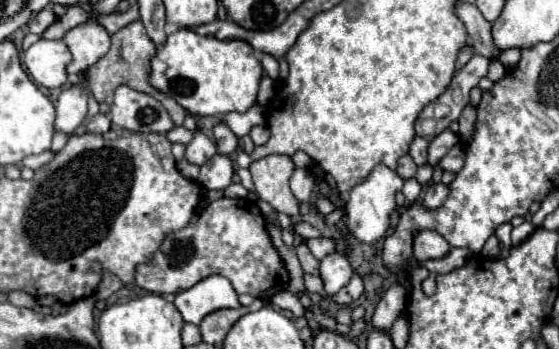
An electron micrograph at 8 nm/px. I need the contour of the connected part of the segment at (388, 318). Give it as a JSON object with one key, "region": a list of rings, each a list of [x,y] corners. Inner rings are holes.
{"region":[[[392,285],[384,297],[380,299],[374,315],[372,315],[372,327],[390,333],[392,323],[400,317],[400,313],[406,309],[406,291],[402,285]]]}

